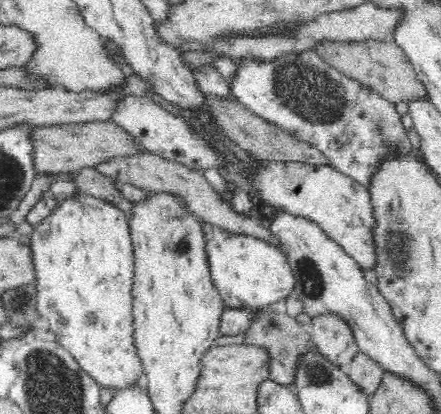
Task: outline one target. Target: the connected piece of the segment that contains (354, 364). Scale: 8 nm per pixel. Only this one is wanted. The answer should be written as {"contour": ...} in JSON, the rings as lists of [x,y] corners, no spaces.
{"contour":[[[359,350],[352,357],[352,361],[346,365],[345,370],[350,379],[355,381],[356,384],[360,385],[370,395],[380,383],[384,369],[382,369],[378,361],[375,361],[370,355]]]}

